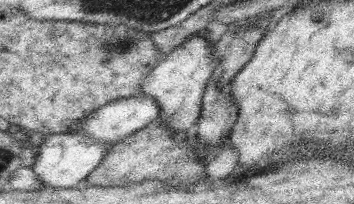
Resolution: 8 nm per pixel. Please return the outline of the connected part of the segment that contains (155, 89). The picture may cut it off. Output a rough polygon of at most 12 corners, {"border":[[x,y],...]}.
{"border":[[200,35],[142,84],[179,134],[197,123],[220,58]]}

